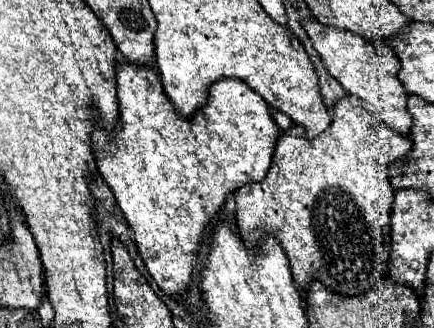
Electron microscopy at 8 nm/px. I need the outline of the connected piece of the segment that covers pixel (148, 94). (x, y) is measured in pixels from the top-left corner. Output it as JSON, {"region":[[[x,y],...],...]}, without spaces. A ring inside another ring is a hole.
{"region":[[[118,62],[118,104],[118,128],[106,132],[96,126],[92,134],[98,170],[104,182],[112,188],[154,282],[164,294],[182,304],[194,278],[194,264],[198,260],[196,248],[200,248],[204,234],[214,226],[226,196],[234,194],[244,184],[260,182],[264,178],[272,162],[280,128],[264,98],[250,90],[242,80],[232,78],[218,80],[210,88],[210,102],[194,116],[194,120],[182,120],[166,98],[158,72],[150,66],[136,66],[130,62]]]}

